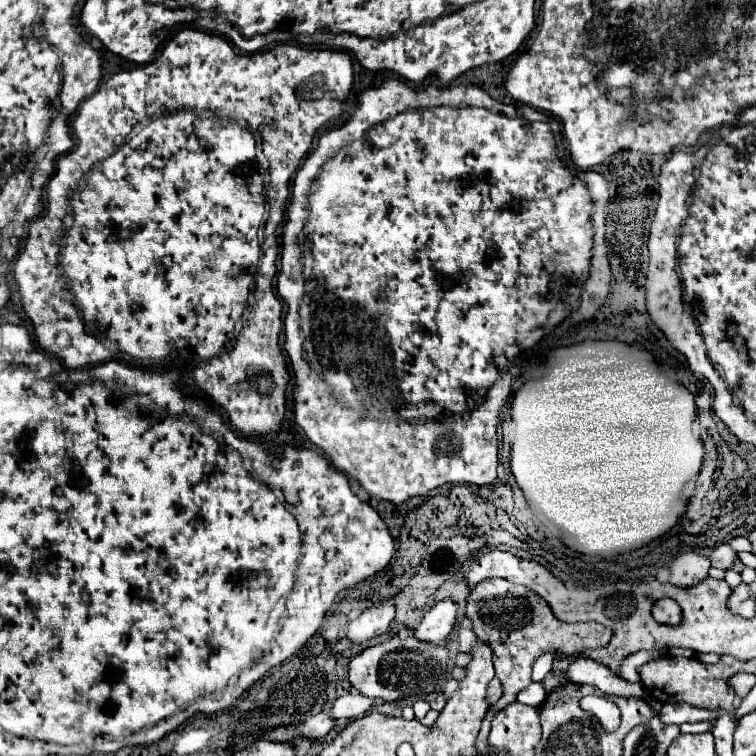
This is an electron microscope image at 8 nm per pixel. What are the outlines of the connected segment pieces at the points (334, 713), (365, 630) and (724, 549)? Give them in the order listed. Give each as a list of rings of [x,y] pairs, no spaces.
[[[353,691],[353,693],[347,693],[347,695],[343,695],[343,697],[337,697],[337,699],[331,703],[331,707],[327,709],[327,713],[329,713],[335,721],[343,723],[343,721],[353,721],[353,719],[357,719],[357,717],[363,717],[363,715],[371,709],[371,705],[373,705],[373,699],[363,697],[361,693]]]
[[[381,599],[379,603],[371,605],[355,621],[349,623],[349,639],[355,643],[361,643],[377,635],[383,635],[389,631],[393,617],[395,617],[395,601]]]
[[[723,543],[723,545],[719,545],[719,547],[713,551],[713,555],[711,555],[711,567],[727,571],[727,569],[733,565],[735,557],[737,557],[737,553],[735,553],[727,543]]]

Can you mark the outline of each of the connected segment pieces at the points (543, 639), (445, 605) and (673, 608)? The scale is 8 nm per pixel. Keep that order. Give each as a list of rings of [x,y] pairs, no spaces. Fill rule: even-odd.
[[[505,579],[481,581],[469,595],[467,617],[473,625],[473,633],[493,649],[495,673],[503,685],[501,699],[495,705],[491,705],[491,709],[487,711],[482,721],[481,731],[475,743],[481,753],[487,751],[487,737],[489,737],[493,715],[501,711],[505,705],[509,705],[511,701],[515,701],[517,693],[533,682],[531,674],[535,657],[541,657],[541,653],[575,655],[585,649],[607,645],[611,639],[611,629],[607,629],[601,623],[593,623],[593,621],[565,623],[555,619],[545,599],[541,599],[529,587],[515,585]]]
[[[451,599],[439,601],[425,613],[421,623],[413,629],[415,639],[439,645],[449,637],[455,621],[457,621],[457,605]]]
[[[661,599],[653,605],[653,617],[659,623],[667,623],[667,625],[675,625],[681,621],[681,609],[675,601],[671,599]]]

